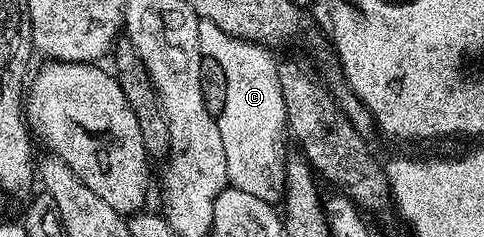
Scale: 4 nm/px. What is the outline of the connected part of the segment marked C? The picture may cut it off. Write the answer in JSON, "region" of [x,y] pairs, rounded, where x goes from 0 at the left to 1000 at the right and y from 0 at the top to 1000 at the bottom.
{"region":[[[424,84],[409,105],[409,198],[413,236],[444,249],[465,308],[465,447],[446,511],[463,608],[471,776],[541,848],[574,861],[591,785],[581,595],[593,515],[574,253],[550,194],[477,152]]]}

